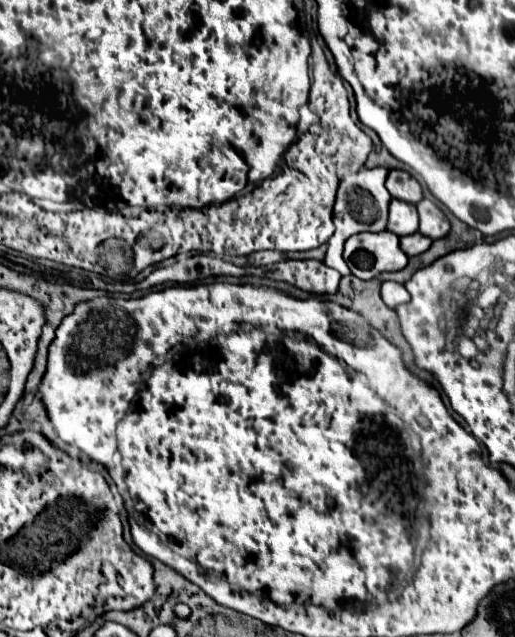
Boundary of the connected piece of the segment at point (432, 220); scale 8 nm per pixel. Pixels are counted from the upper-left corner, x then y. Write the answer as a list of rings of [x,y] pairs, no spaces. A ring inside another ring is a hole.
[[[423,199],[421,203],[417,203],[417,213],[419,213],[419,233],[421,235],[435,241],[449,233],[449,221],[435,203]]]

